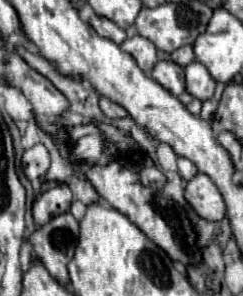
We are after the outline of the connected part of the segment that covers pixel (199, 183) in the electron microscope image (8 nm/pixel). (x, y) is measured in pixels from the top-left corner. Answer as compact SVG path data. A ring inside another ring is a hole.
M197 174L187 182L185 200L205 220L223 220L227 212L221 192L217 190L217 186L211 182L207 174Z

